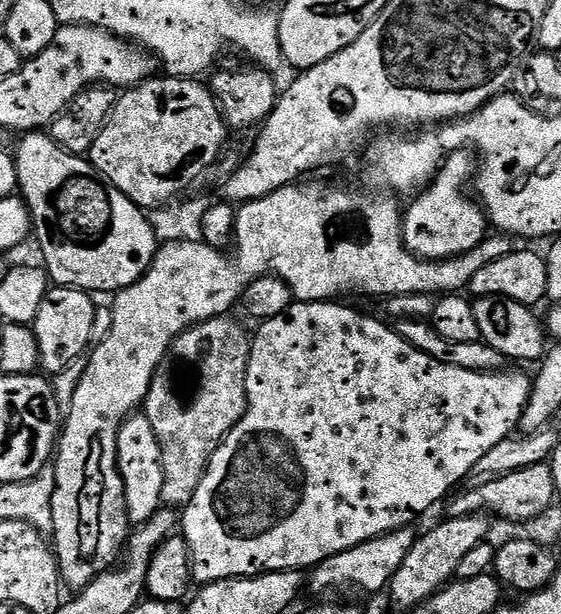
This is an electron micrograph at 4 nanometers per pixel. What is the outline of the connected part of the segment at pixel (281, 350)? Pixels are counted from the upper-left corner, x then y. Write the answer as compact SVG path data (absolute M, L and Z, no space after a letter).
M295 301L279 316L262 320L257 326L259 328L253 331L247 366L247 411L213 453L205 477L201 485L197 485L197 493L193 493L181 511L181 534L191 554L191 577L196 584L245 579L249 575L266 575L268 571L314 569L321 561L345 553L345 549L353 549L386 531L410 528L418 515L425 514L434 503L442 504L452 494L451 487L458 488L458 483L474 472L477 461L481 461L493 445L501 445L501 441L518 428L531 395L533 379L530 374L527 376L523 371L515 371L507 375L503 371L457 369L457 365L433 361L433 357L413 349L394 326L386 327L381 320L370 319L341 304L339 301Z

